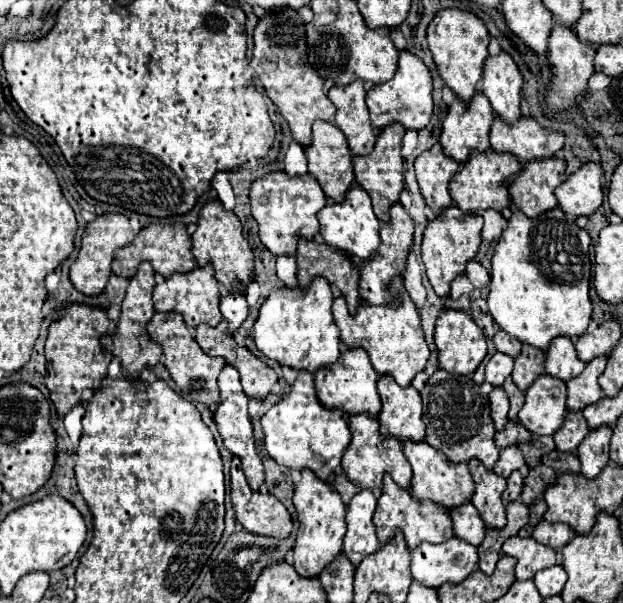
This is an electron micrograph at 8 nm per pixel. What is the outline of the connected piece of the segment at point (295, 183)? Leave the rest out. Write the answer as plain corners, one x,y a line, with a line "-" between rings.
272,172
252,184
250,190
250,206
252,206
252,216
258,222
258,238
260,242
274,254
274,256
296,256
296,244
300,238
310,238
318,234
318,212
320,208
326,206
326,194
322,192
320,184
310,176
288,176
286,172

